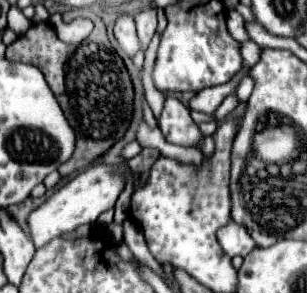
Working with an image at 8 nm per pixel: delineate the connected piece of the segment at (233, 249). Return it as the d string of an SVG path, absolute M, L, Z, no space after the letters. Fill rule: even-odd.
M230 220L224 228L218 230L218 242L230 258L234 258L234 256L244 258L244 256L248 256L250 250L256 248L248 230L244 226L238 226L234 220Z

